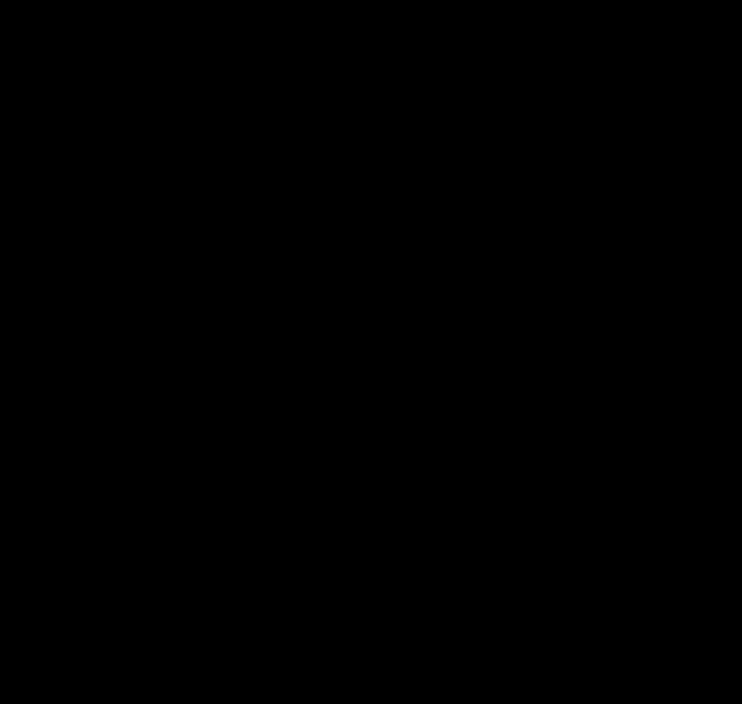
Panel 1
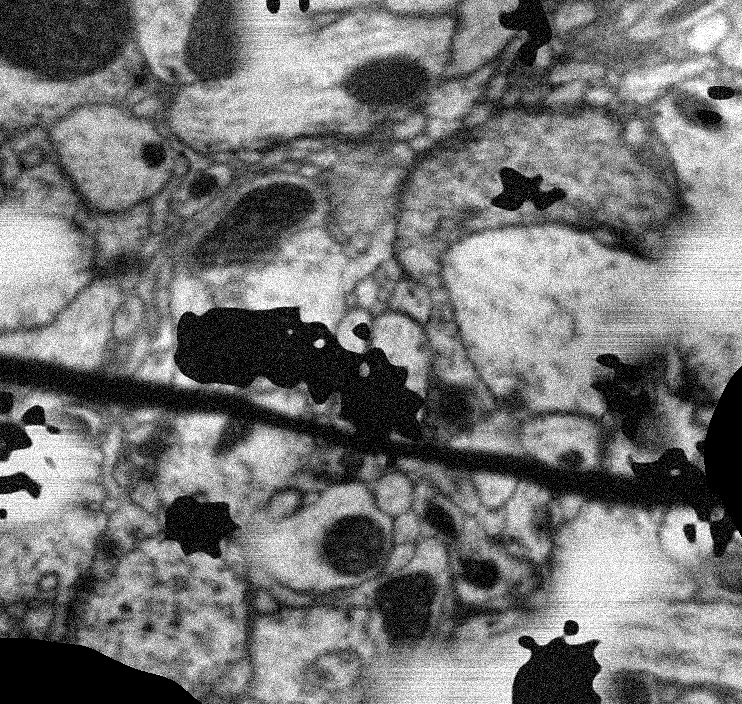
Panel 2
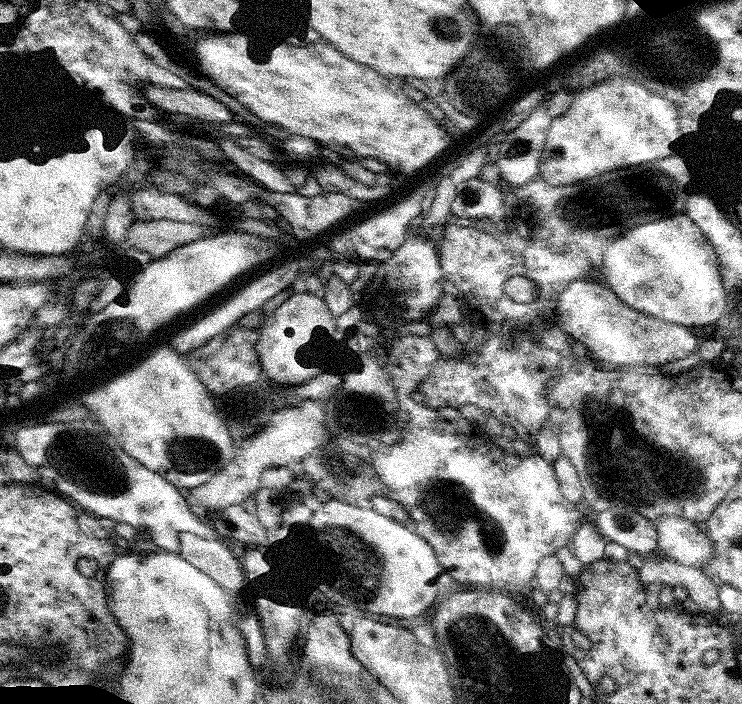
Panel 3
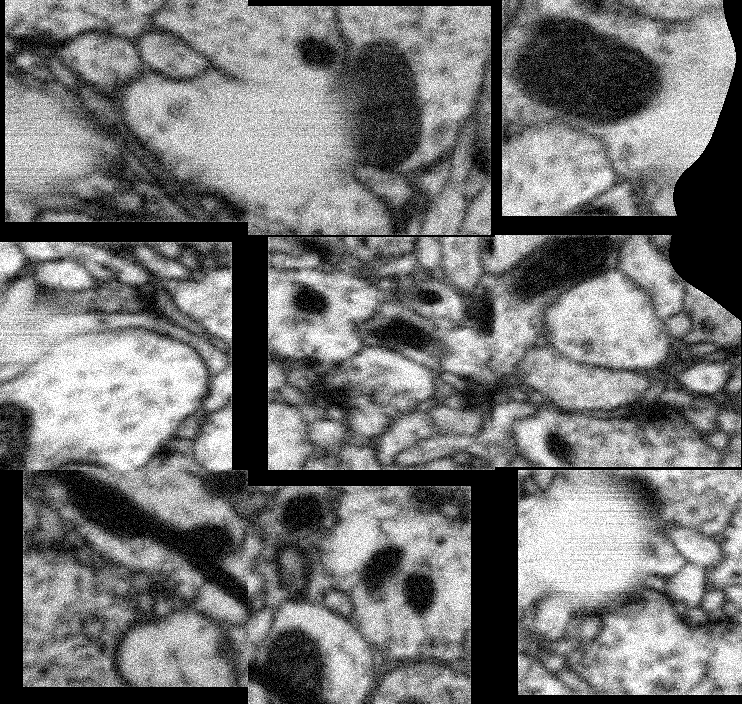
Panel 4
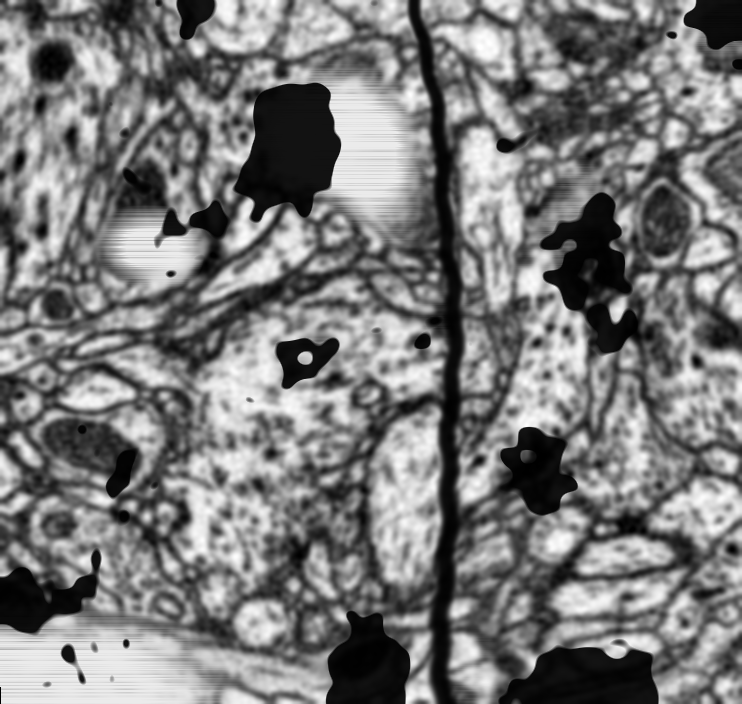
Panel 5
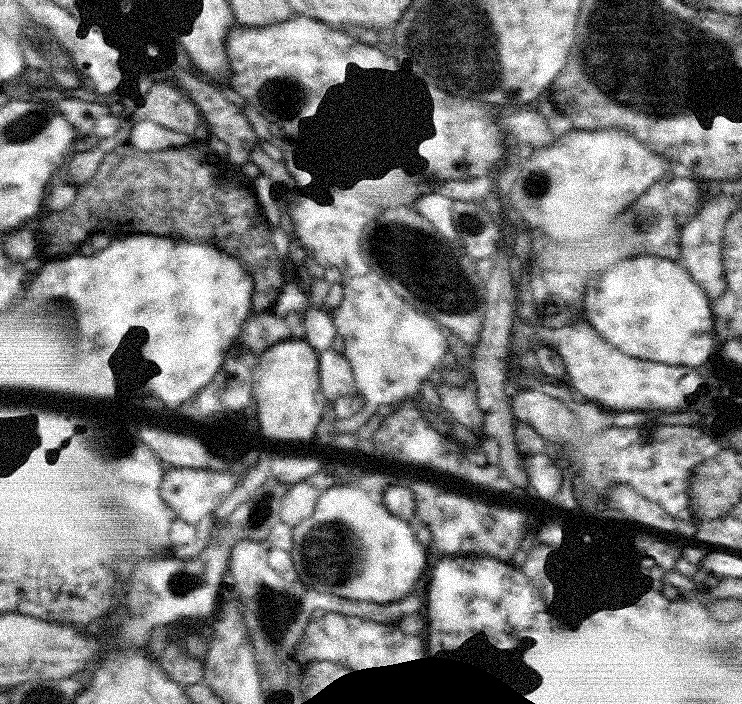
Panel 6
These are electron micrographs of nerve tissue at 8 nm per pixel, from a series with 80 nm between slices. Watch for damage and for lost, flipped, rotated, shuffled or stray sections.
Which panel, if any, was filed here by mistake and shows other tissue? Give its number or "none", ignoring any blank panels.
5

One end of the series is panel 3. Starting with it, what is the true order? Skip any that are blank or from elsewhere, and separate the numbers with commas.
3, 4, 6, 2

